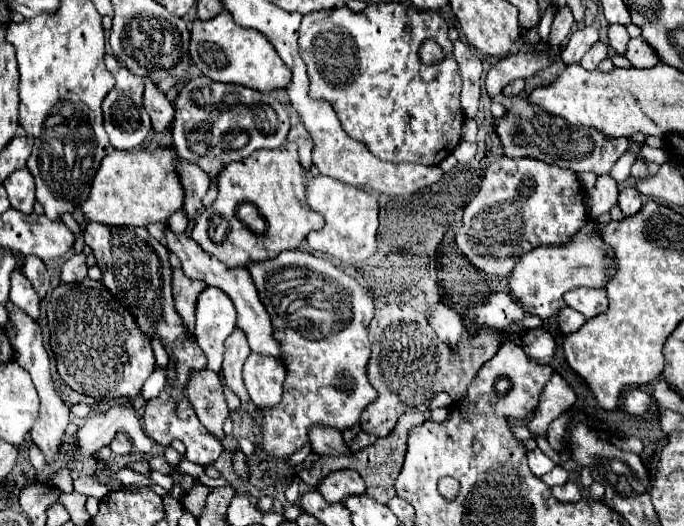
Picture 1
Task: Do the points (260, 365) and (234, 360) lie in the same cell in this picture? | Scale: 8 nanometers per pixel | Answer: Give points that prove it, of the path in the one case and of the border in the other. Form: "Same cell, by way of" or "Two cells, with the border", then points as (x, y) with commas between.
Two cells, with the border (251, 401), (251, 397), (244, 387), (242, 369), (252, 351)

